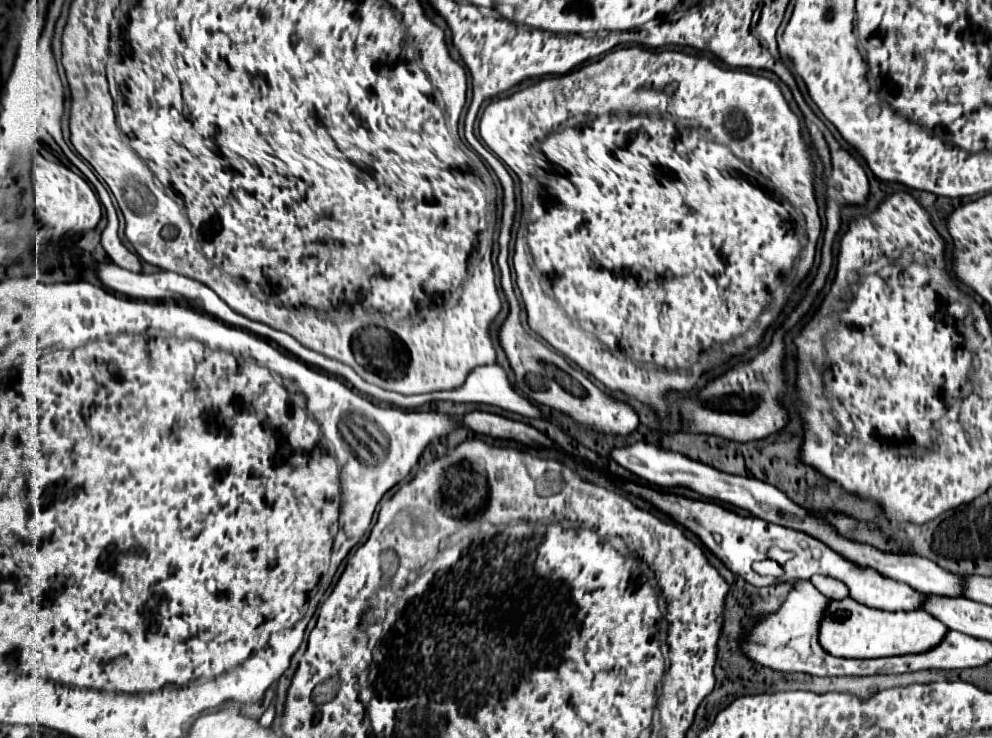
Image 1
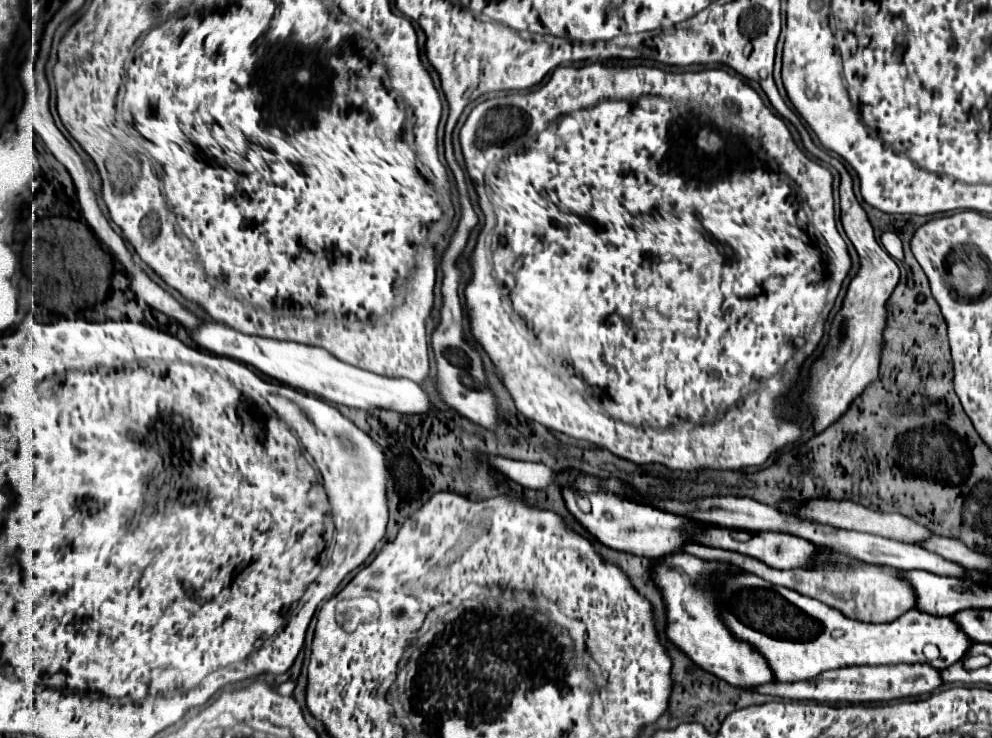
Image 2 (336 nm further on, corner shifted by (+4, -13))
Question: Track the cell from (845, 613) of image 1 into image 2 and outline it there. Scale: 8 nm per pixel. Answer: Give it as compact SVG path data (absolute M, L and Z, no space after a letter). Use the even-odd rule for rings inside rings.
M752 573L726 577L720 591L724 595L724 611L732 633L738 639L756 645L756 649L768 659L772 671L776 671L776 679L784 683L810 681L824 671L852 665L930 663L934 669L942 671L960 661L972 643L950 617L936 617L912 609L892 623L862 623L848 619L818 599L786 587L776 587ZM928 643L940 649L936 661L928 661L922 653Z

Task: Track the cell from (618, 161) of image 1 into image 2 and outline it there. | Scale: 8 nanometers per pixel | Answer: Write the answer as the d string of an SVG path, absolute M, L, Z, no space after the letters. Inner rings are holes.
M592 63L584 67L558 67L552 73L550 81L538 87L536 91L510 93L504 97L494 97L478 103L470 111L466 123L460 129L460 145L466 159L468 175L476 183L476 191L480 195L480 207L486 215L486 225L478 237L476 251L472 253L474 277L466 287L466 305L470 309L470 319L472 319L470 333L472 339L494 361L498 375L502 377L504 385L508 387L516 403L516 409L522 415L548 429L566 433L568 437L590 441L638 465L662 463L670 469L680 469L680 471L694 471L694 469L738 471L744 467L762 465L772 451L800 437L802 429L796 414L788 420L781 413L782 403L787 404L789 409L795 408L794 403L787 397L783 400L781 398L797 381L803 361L814 352L824 334L832 301L838 295L840 285L850 269L850 255L846 251L844 239L836 229L832 173L798 149L786 123L764 105L762 97L752 87L748 87L746 83L742 83L738 75L730 75L722 67L704 69L696 73L666 73L662 69L646 67L646 65L618 67L604 63ZM586 107L588 111L584 111L584 115L568 115L572 111ZM562 115L568 115L568 119L560 119L552 123L548 131L544 131L550 121ZM718 181L722 181L722 197L718 193L718 187L714 187L714 191L700 189L690 195L690 185L706 185L706 183L718 185ZM589 385L602 389L608 395L608 399L614 403L614 407L603 404L600 397L595 397Z

